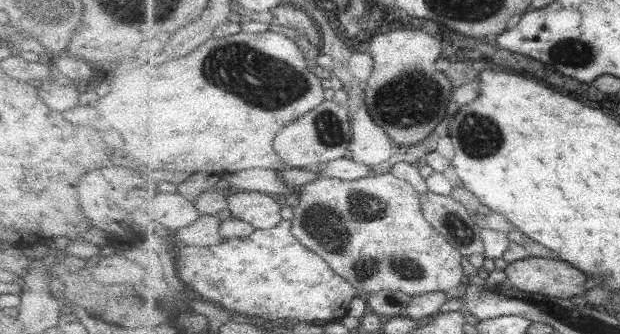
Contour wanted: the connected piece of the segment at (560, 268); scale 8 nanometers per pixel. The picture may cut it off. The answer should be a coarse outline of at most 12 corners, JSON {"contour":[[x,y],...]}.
{"contour":[[531,257],[503,273],[515,288],[571,299],[587,273],[561,260]]}

